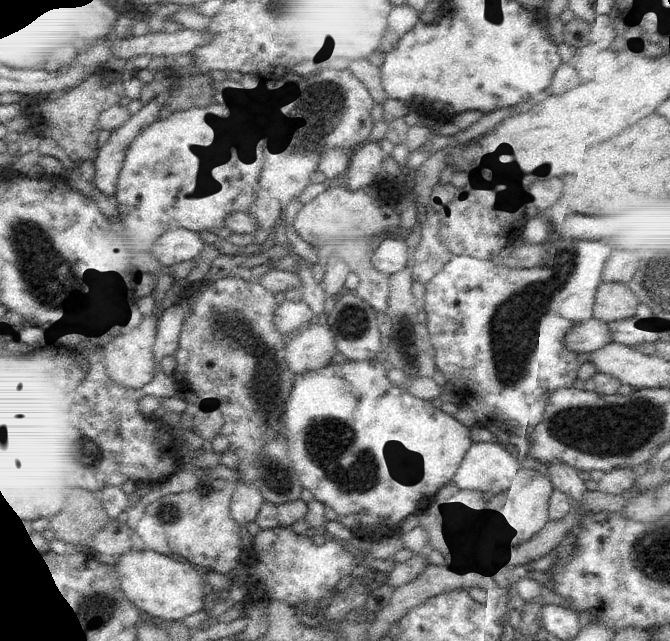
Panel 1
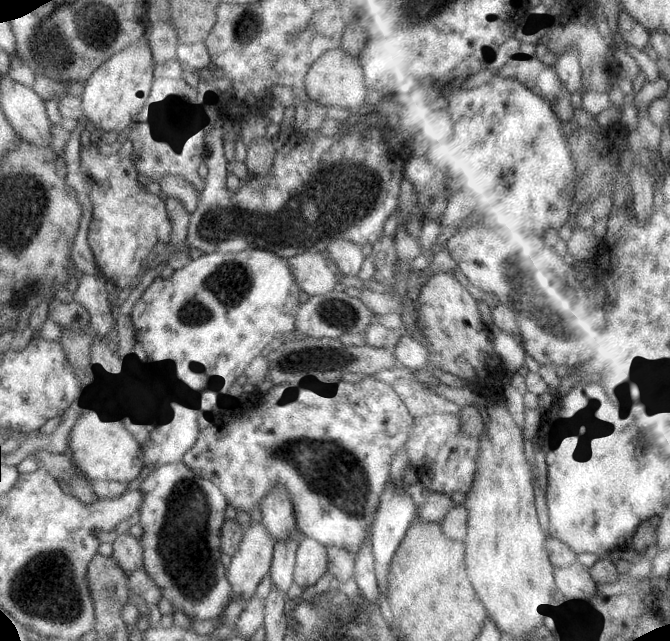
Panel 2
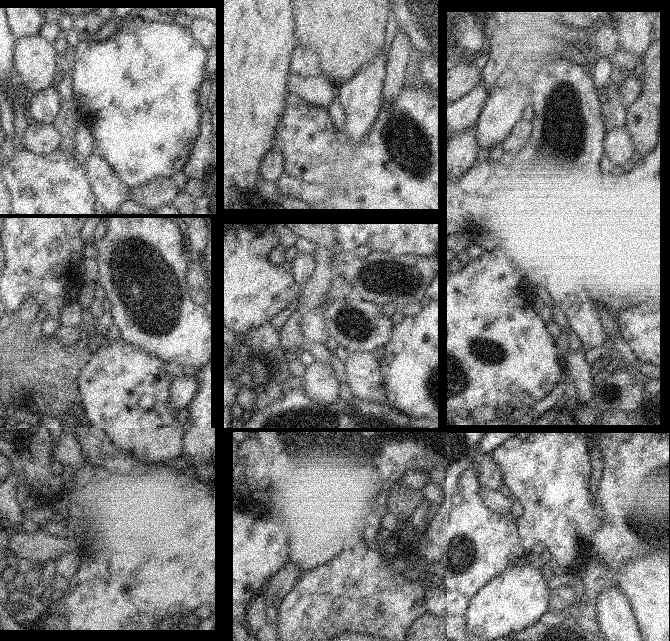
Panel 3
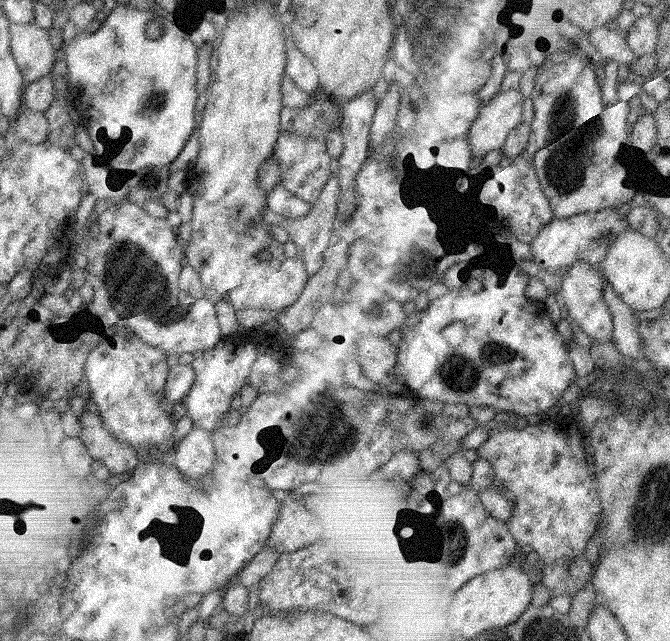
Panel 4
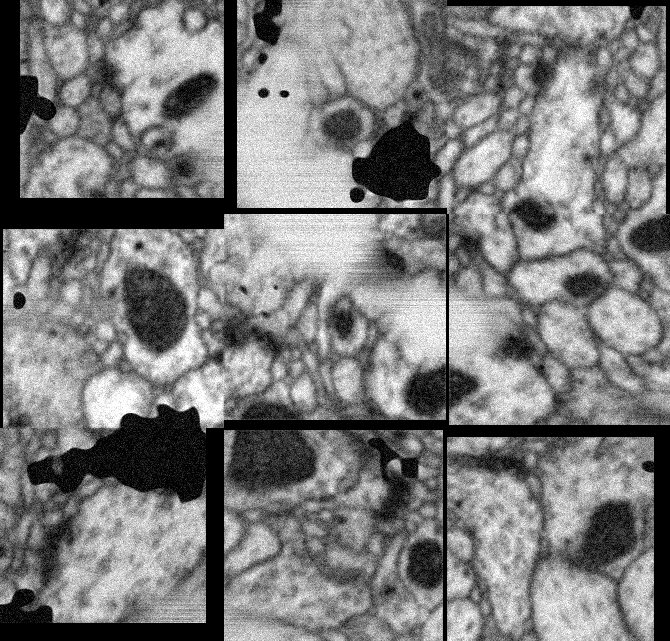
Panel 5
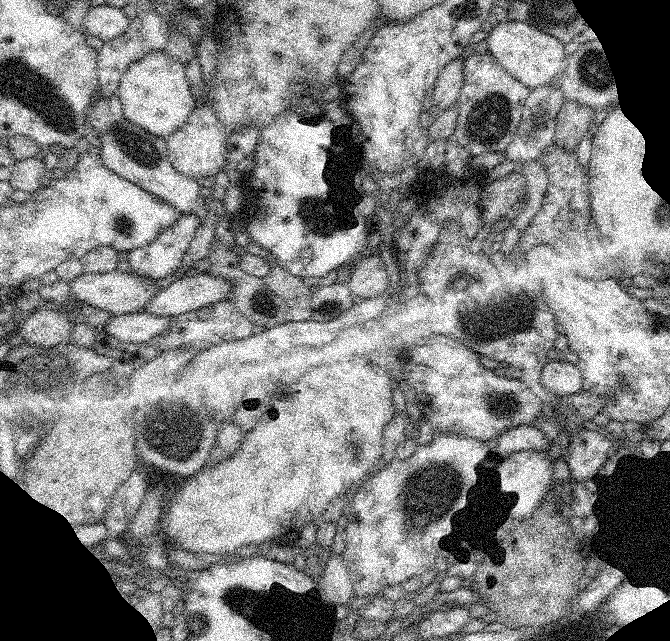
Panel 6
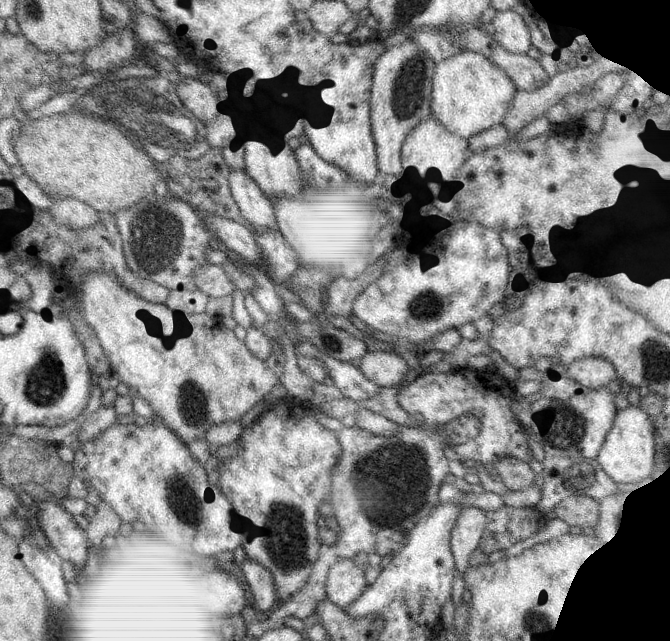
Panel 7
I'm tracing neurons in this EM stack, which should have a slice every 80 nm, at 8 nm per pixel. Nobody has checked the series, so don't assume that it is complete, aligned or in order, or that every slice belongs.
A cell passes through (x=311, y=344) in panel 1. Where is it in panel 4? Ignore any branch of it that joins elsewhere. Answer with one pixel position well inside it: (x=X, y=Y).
(x=377, y=359)

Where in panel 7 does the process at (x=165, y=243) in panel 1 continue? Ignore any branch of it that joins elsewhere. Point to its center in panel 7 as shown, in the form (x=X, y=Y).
(x=345, y=582)

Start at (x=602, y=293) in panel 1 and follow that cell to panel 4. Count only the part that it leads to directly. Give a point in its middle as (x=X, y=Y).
(x=466, y=76)

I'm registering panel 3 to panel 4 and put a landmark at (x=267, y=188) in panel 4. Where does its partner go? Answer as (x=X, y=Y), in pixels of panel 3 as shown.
(x=278, y=173)

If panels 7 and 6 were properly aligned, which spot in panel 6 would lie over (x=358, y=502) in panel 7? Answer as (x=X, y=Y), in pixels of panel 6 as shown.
(x=503, y=336)

